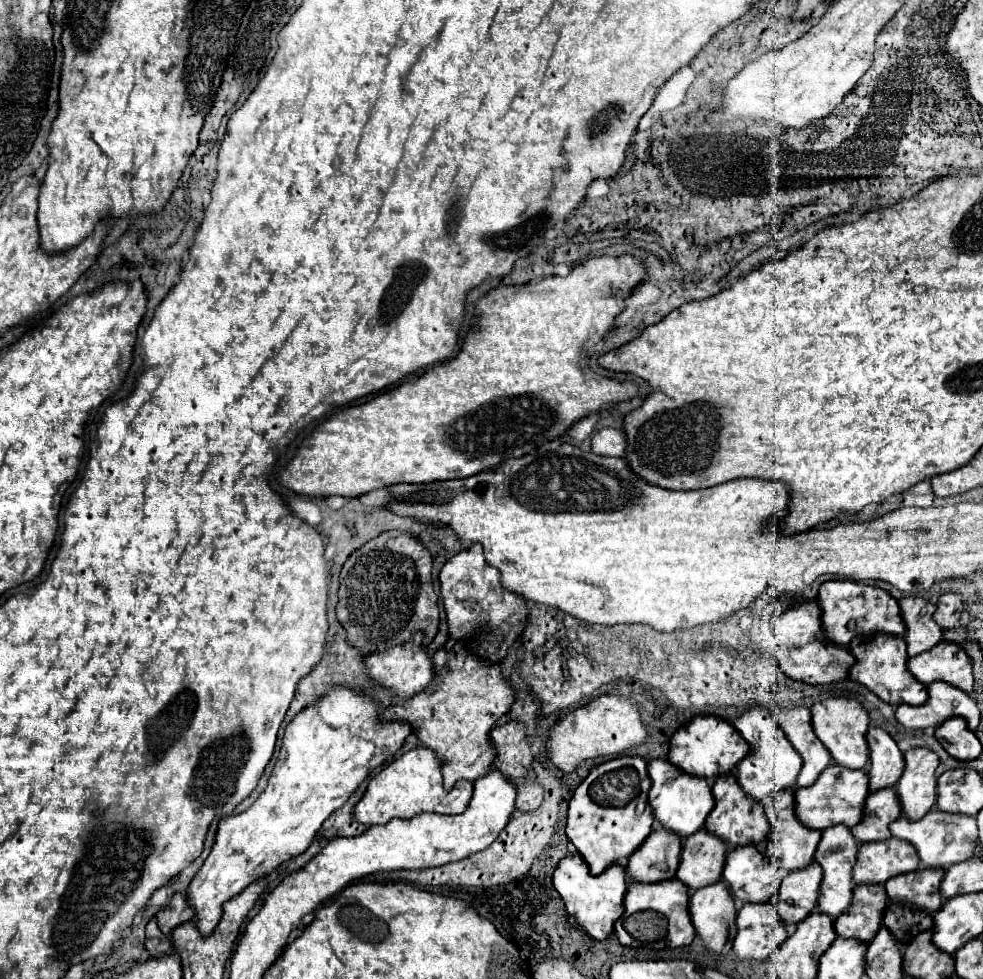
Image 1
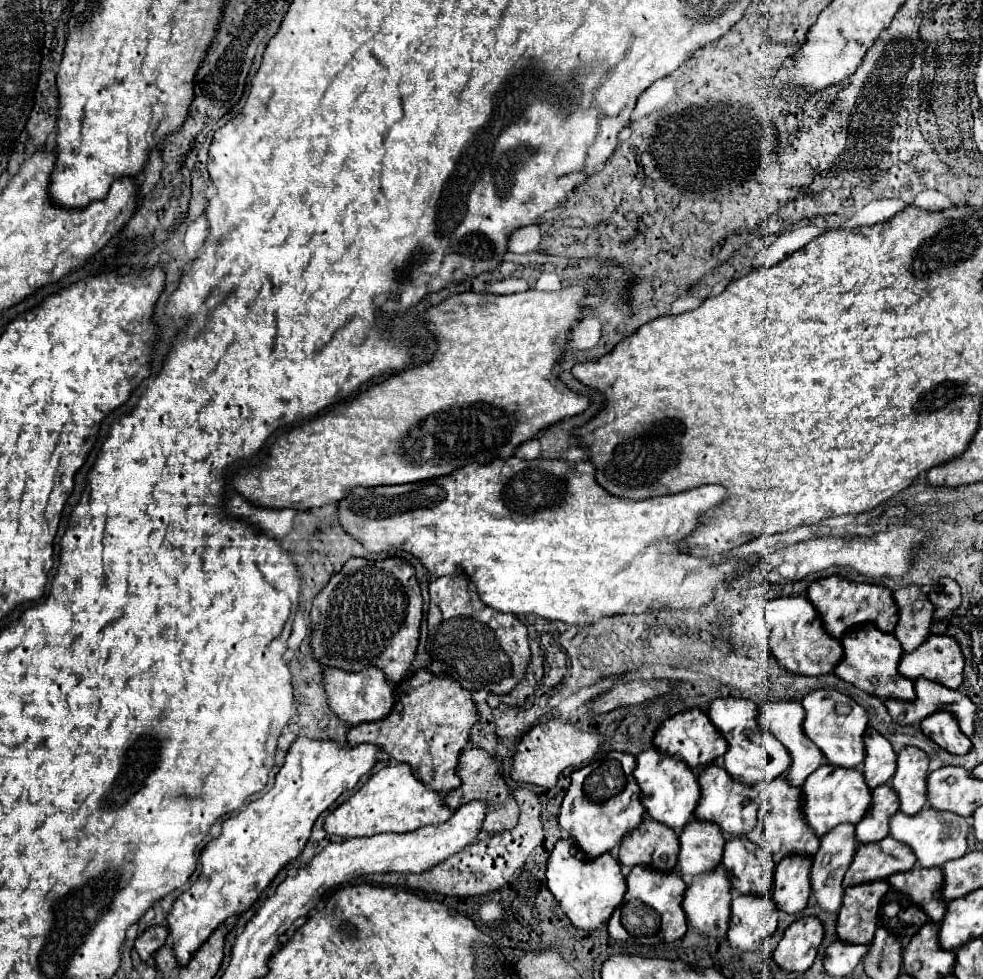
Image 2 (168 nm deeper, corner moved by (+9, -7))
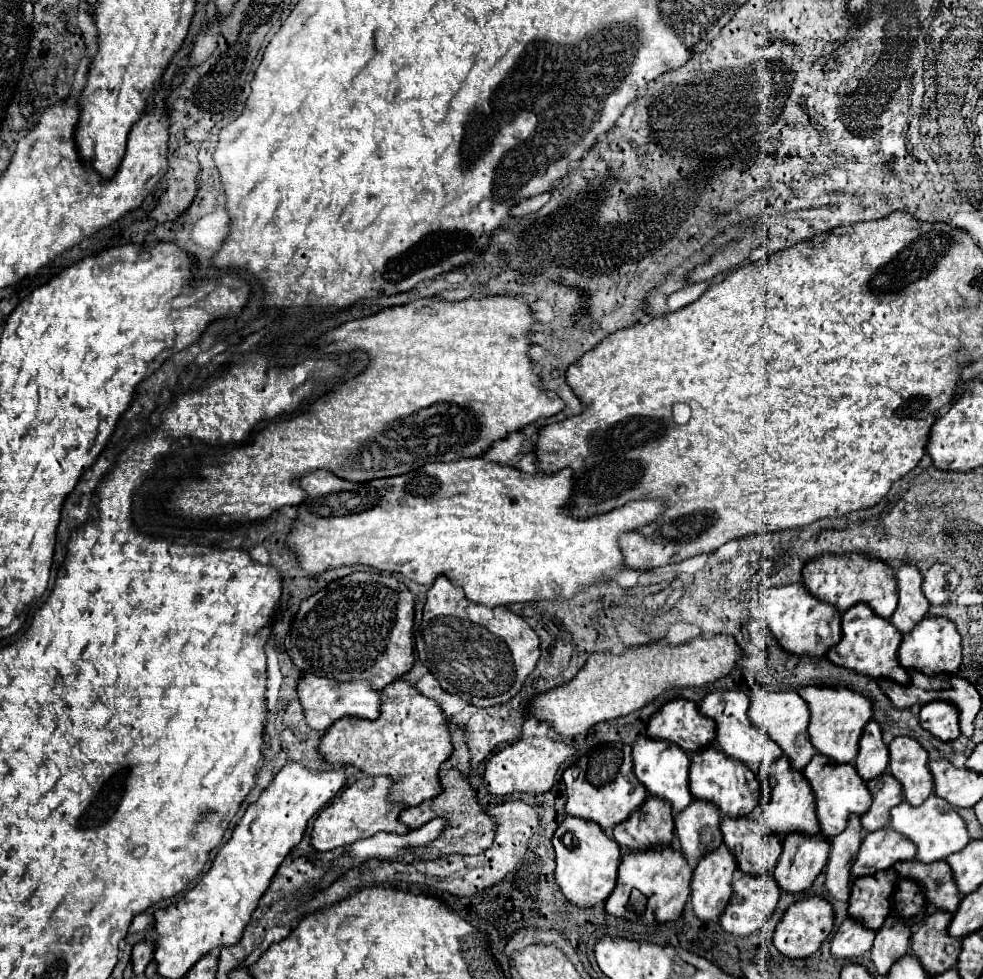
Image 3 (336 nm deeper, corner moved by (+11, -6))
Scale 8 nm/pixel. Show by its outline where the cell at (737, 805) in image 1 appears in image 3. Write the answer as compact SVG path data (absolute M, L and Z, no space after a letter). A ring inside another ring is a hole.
M705 747L705 751L697 751L693 755L689 769L689 783L695 799L715 803L721 809L721 813L729 817L745 817L761 801L761 783L757 781L757 775L747 765L741 765L741 761L725 757L717 747Z

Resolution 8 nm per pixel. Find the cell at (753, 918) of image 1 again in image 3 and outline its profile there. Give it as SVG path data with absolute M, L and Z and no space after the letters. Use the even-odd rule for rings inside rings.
M743 873L733 881L733 895L721 913L721 927L733 935L749 935L773 915L777 901L779 889L773 875L749 877Z

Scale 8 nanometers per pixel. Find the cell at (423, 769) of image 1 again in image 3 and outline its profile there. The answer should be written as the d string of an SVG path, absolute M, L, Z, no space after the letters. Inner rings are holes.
M363 777L359 781L355 781L353 785L349 785L329 807L325 807L319 817L313 823L313 831L311 831L311 847L315 851L333 851L335 847L347 847L351 843L355 843L357 839L365 839L365 837L373 837L379 831L387 831L387 833L407 833L409 827L405 827L399 821L399 813L401 807L395 803L387 801L387 793L391 787L391 779L389 777Z

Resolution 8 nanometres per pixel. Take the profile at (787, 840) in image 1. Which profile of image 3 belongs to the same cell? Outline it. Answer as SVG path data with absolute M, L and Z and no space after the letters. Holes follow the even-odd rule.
M781 755L777 761L773 761L769 769L771 777L771 789L765 797L765 819L771 831L785 835L785 833L805 833L805 835L817 835L821 831L817 815L815 815L815 797L809 789L809 781L805 781L805 775L801 771L795 771L785 755Z

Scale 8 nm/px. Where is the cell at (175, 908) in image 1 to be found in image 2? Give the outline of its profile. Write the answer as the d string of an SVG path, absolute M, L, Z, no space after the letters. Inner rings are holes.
M149 926L137 940L135 940L135 950L143 960L149 960L169 938L169 928L167 926Z

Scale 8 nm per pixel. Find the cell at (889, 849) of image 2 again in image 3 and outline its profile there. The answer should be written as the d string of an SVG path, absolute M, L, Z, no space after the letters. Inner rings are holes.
M885 827L869 833L863 839L851 873L853 877L873 875L877 871L893 867L893 863L897 861L913 859L915 853L917 849L913 849L913 841L905 841L901 833L891 827Z

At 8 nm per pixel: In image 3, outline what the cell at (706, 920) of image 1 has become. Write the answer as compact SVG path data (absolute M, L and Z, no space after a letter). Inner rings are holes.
M725 845L709 853L709 857L701 857L693 871L689 897L699 919L719 921L721 911L729 903L731 879L735 869L737 861L733 861L733 855Z

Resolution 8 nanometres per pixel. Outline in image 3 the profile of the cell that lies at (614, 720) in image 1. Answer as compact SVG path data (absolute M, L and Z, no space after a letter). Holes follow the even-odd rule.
M529 737L521 739L513 745L507 745L499 753L495 753L487 765L485 765L485 787L491 795L511 795L511 793L531 793L531 795L541 795L547 793L553 787L555 773L559 765L569 759L575 753L571 745L553 741L549 737Z

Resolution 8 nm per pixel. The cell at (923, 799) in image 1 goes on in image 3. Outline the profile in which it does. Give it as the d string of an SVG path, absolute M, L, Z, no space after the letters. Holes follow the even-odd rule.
M895 737L889 743L889 771L903 785L911 805L921 805L933 793L935 783L927 761L927 751L911 737Z

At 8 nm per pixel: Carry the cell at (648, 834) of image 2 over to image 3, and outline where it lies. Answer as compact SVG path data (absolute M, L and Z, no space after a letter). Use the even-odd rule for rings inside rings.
M649 795L645 803L629 815L621 825L613 827L615 841L633 851L671 845L673 841L673 811L667 801Z

